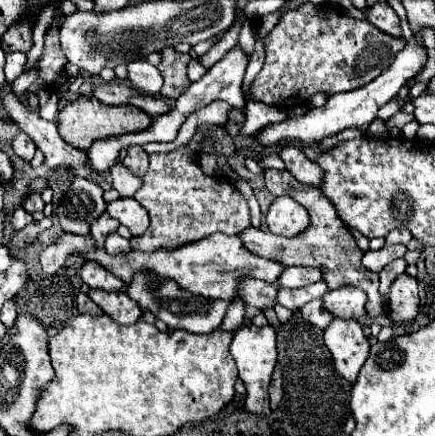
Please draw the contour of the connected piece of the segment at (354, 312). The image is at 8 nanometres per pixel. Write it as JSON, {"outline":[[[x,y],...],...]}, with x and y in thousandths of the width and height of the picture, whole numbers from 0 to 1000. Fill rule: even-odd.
{"outline":[[[793,656],[793,661],[775,661],[775,665],[752,665],[752,674],[743,679],[743,702],[775,729],[789,734],[830,734],[844,725],[839,716],[839,693],[844,679],[834,665],[811,661],[811,656]]]}

